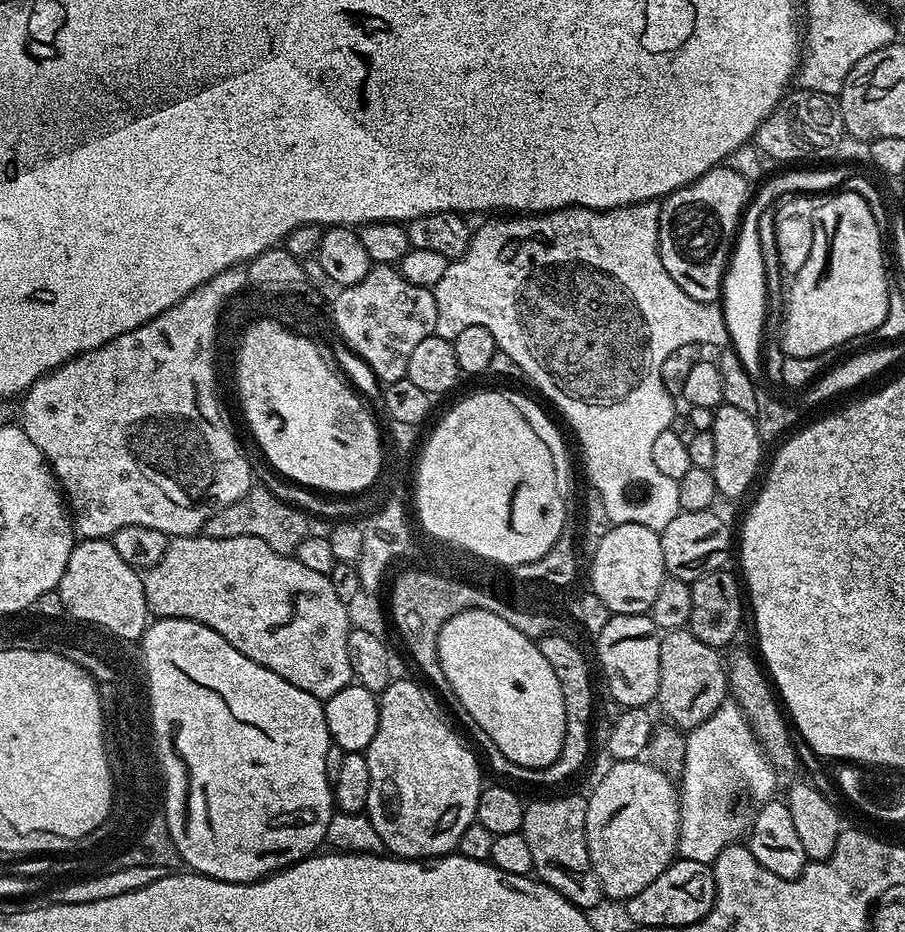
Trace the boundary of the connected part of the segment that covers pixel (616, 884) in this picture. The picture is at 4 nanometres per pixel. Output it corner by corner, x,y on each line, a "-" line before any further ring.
647,759
639,760
617,760
611,765
613,768
601,778
596,784
596,789
592,793
587,793
588,809
586,810
586,846
588,847
588,857
592,863
592,873
600,880
600,885
604,891
605,897
610,901
620,900
626,902
634,894
638,894
638,890
646,890
646,886
650,886
650,882
654,882
654,878
658,878
658,874
662,874
662,870
666,870
677,859
676,847
679,844
679,820
680,820
680,793
674,780
671,780
669,773
660,767
657,767

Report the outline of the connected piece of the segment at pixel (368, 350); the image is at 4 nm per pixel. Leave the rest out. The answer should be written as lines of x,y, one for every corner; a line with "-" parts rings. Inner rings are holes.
377,263
362,282
341,287
337,292
340,293
332,304
337,334
364,359
381,385
405,379
413,351
436,331
435,291
407,281
399,267

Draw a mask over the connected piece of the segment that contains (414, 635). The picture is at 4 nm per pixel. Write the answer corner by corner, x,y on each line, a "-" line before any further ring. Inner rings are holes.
401,572
398,575
398,581
396,593
387,597
386,600
387,607
390,609
391,623
393,625
396,623
396,632
404,639
413,662
420,667
421,674
425,676
423,679
435,689
441,701
451,701
452,687
450,682
446,682
446,674
442,674
442,666
436,649
438,634
451,617
448,612
448,583
444,580
431,579
426,575
405,575

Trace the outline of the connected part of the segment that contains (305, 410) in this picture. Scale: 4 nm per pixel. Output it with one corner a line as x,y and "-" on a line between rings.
265,318
253,319
251,323
240,332
238,341
240,345
236,348
236,392
240,395
240,408
244,411
244,420
248,423
248,428
252,431
252,436
256,439
256,444
261,448
263,459
276,472
286,480
313,492
331,494
334,496
349,496
352,490
364,489
370,487
372,482
376,480
382,471
380,463
384,460
385,449
382,447
382,432
376,429
376,420
370,413
364,409
364,404
340,381
340,376
324,361
322,353
316,349
317,341
307,336
302,336
297,332
293,332
284,323
280,323
278,319
264,320

